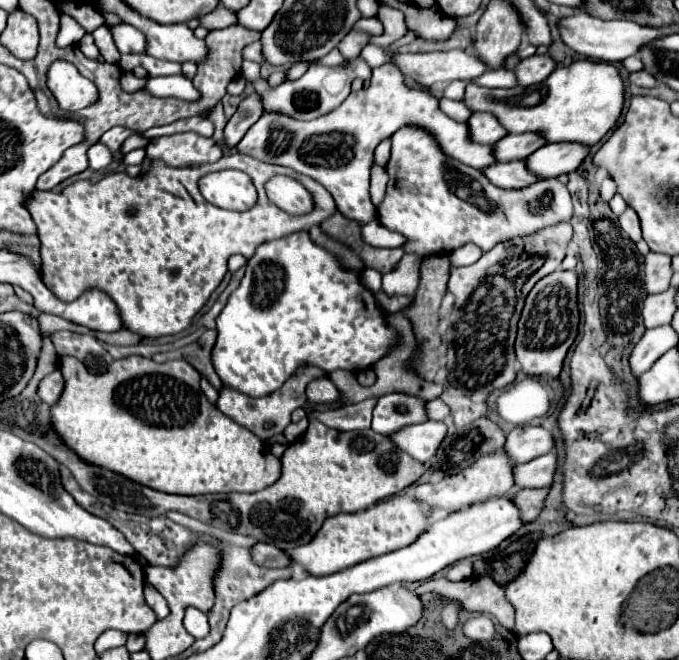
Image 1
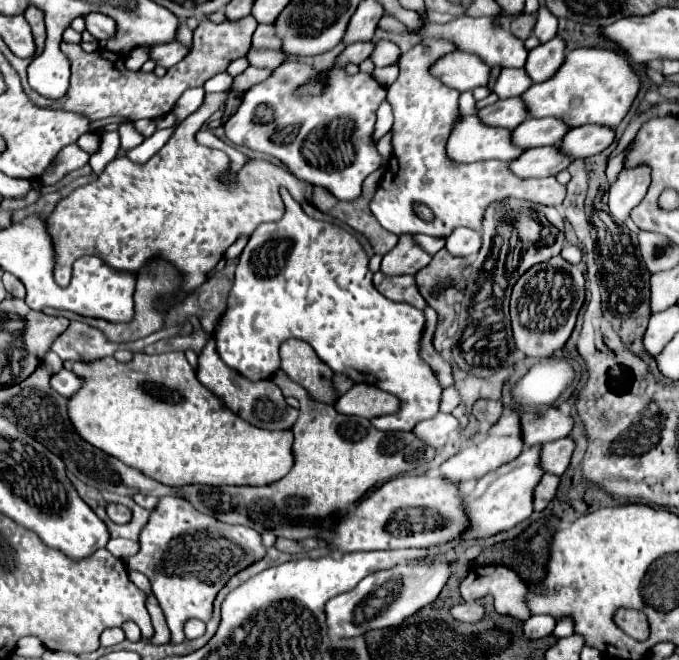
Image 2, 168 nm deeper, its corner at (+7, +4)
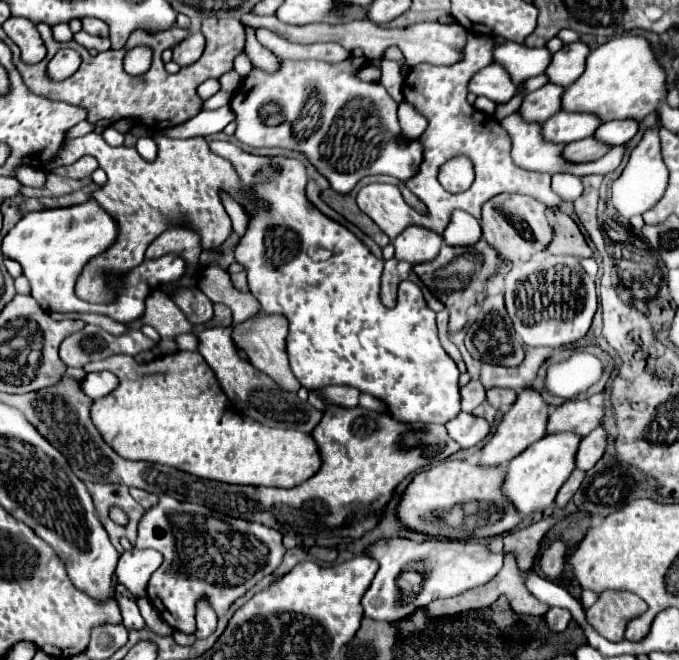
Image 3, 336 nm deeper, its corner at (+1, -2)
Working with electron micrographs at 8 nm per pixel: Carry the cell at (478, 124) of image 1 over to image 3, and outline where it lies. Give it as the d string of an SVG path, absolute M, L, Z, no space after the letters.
M547 83L541 89L527 93L523 105L521 105L521 115L525 115L531 121L545 123L549 117L553 117L557 111L561 111L561 95L565 87Z

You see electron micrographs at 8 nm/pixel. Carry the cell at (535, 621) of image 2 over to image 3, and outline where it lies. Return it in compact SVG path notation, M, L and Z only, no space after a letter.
M551 607L545 615L545 621L549 625L551 631L565 631L565 627L571 621L571 613L569 609L561 609L561 607Z

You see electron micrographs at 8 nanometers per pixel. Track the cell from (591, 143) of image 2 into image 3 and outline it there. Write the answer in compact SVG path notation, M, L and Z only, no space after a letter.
M619 119L619 121L607 121L607 123L603 123L595 131L595 135L603 143L609 143L611 147L615 147L615 145L631 141L637 135L637 131L639 131L639 121L635 121L635 119Z

